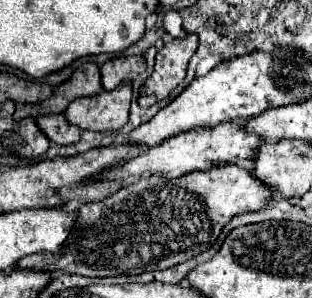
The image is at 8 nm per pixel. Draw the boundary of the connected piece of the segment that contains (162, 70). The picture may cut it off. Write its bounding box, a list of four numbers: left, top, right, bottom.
[137,33,197,107]

